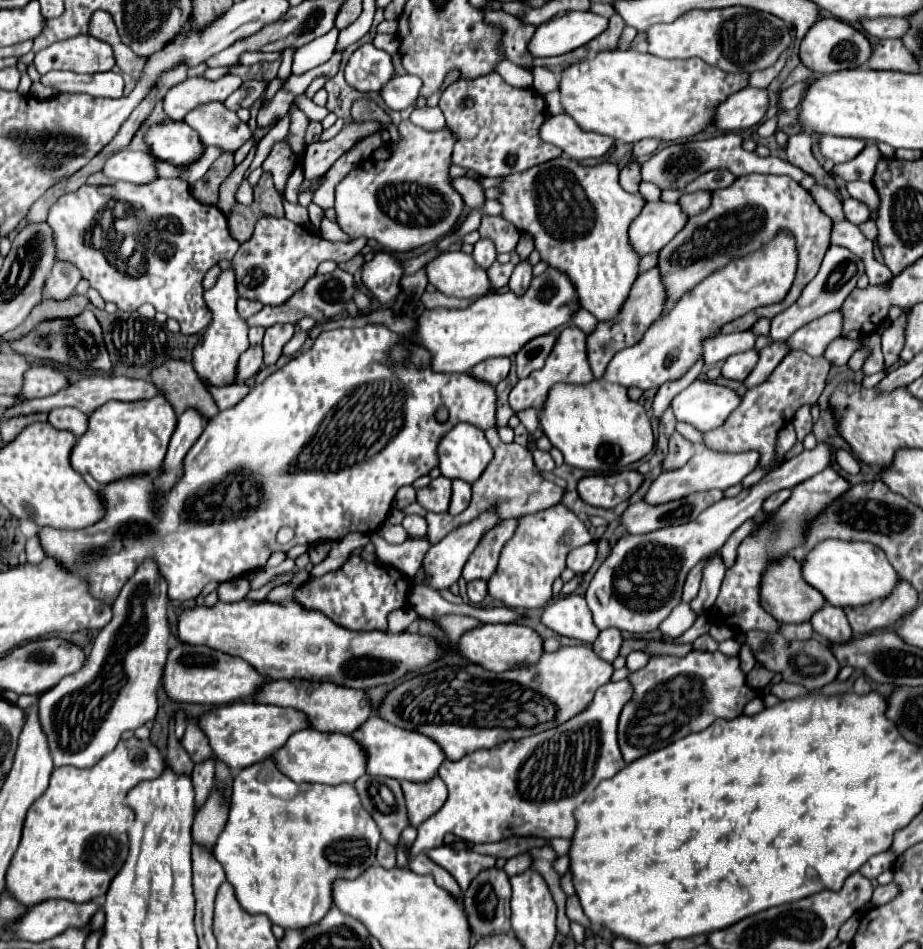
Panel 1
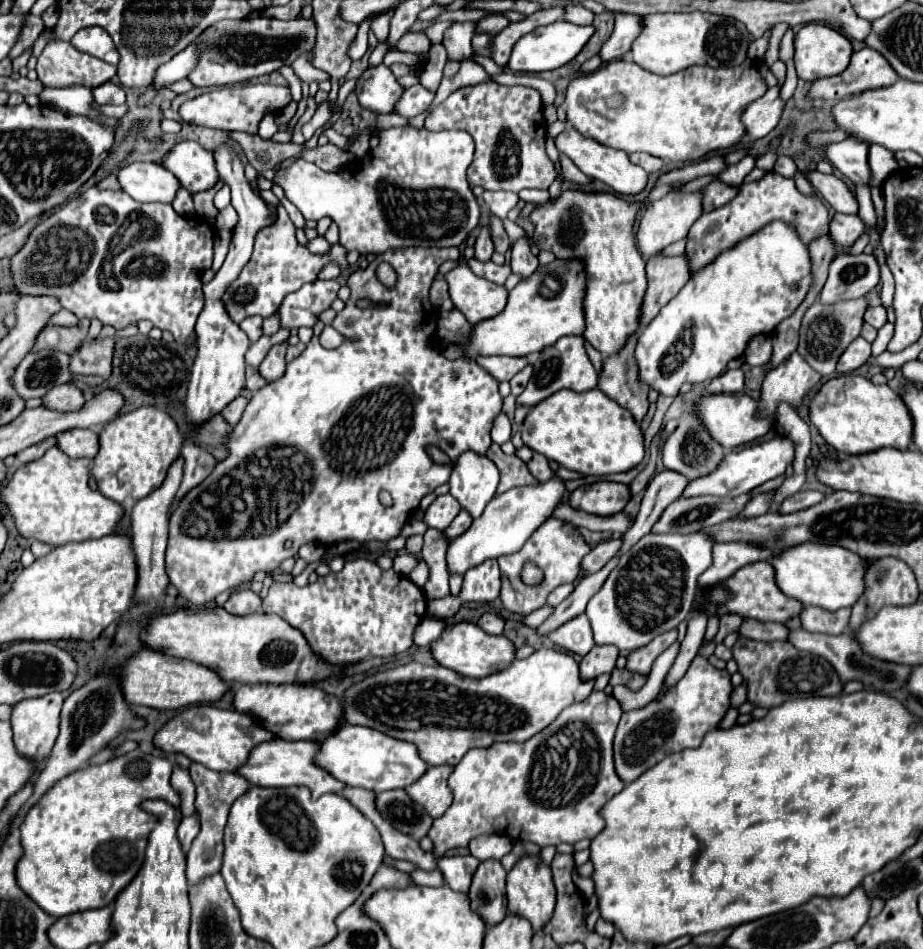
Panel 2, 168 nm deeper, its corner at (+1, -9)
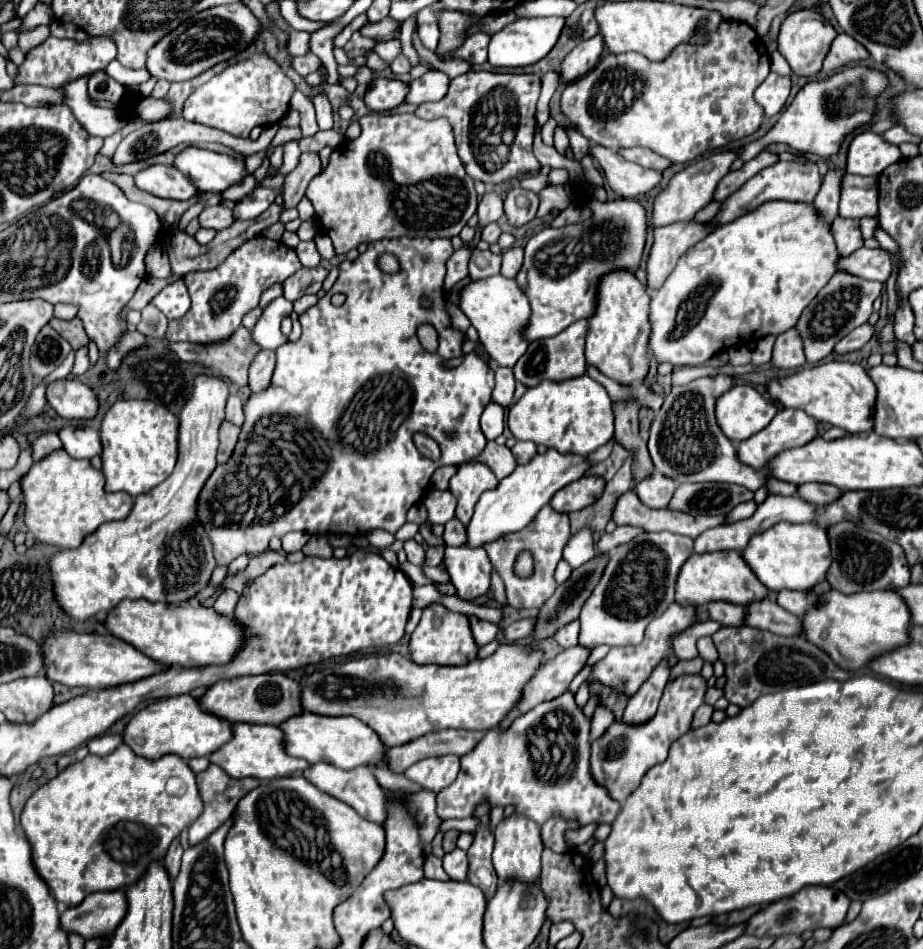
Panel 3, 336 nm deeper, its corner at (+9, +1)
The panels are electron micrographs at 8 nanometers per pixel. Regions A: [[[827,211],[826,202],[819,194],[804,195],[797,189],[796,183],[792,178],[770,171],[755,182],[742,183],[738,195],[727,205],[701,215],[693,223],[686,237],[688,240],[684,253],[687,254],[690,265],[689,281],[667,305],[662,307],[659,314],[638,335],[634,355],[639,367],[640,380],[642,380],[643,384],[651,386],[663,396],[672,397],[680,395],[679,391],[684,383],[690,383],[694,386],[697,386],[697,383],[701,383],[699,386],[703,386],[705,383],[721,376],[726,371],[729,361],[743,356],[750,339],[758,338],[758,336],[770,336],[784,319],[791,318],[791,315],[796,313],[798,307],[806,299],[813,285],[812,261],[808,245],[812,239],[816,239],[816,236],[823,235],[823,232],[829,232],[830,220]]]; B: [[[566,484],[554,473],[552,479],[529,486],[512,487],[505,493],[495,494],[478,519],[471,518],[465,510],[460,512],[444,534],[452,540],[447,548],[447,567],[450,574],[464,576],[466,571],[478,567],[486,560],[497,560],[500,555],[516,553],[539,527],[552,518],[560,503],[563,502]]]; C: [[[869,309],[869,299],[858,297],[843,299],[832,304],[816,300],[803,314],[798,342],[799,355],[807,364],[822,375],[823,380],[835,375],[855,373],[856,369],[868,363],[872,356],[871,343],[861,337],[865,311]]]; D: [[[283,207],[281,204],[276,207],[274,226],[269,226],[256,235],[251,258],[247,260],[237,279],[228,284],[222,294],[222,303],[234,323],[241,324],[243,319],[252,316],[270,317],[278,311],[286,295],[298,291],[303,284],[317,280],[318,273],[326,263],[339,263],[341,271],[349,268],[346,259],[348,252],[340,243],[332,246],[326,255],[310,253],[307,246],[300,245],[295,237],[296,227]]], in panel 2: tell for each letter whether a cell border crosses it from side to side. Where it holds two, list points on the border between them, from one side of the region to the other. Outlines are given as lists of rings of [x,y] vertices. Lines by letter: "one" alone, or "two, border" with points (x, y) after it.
A: two, border (807, 245), (792, 225), (783, 220), (775, 219), (730, 245), (710, 262), (690, 274)
B: two, border (474, 520), (461, 534), (452, 540)
C: two, border (859, 336), (840, 355), (835, 365), (836, 374)
D: one

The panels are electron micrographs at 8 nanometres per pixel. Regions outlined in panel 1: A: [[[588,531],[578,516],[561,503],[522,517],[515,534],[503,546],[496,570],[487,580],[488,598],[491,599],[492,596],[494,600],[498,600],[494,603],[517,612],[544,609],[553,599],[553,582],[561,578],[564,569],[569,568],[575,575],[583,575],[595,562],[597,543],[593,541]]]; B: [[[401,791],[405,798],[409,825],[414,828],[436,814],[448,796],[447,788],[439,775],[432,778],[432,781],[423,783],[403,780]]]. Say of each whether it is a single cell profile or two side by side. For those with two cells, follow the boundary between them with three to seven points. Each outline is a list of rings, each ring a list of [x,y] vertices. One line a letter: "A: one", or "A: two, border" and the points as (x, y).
A: two, border (592, 541), (590, 540), (572, 549), (565, 559), (566, 567)
B: one

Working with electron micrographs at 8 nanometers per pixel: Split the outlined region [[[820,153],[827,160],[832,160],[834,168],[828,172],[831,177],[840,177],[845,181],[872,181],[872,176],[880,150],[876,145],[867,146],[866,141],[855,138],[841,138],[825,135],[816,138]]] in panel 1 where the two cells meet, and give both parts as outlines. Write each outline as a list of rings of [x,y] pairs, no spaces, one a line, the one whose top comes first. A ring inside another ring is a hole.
[[[825,135],[816,138],[820,153],[827,160],[834,164],[848,162],[856,157],[867,146],[866,141],[855,138],[841,138],[832,135]]]
[[[876,145],[865,146],[865,148],[852,160],[836,164],[831,172],[831,177],[840,177],[845,181],[872,181],[872,176],[878,160],[880,160],[880,150]]]

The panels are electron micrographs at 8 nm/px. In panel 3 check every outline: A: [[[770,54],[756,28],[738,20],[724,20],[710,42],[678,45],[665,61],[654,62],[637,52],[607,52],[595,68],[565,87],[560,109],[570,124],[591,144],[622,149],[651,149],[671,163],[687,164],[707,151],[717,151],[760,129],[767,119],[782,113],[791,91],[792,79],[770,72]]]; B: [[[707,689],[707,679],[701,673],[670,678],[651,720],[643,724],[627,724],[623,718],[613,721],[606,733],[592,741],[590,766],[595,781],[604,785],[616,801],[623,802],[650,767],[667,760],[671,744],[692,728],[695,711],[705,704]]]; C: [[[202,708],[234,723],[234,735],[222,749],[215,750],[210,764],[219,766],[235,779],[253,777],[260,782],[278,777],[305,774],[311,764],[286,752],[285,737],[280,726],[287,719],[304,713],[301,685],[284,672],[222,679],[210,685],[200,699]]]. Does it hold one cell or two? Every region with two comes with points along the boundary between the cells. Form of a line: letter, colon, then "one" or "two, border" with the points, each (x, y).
A: two, border (769, 71), (753, 91), (754, 100), (762, 109), (765, 120)
B: one
C: two, border (234, 724), (242, 721), (279, 726)

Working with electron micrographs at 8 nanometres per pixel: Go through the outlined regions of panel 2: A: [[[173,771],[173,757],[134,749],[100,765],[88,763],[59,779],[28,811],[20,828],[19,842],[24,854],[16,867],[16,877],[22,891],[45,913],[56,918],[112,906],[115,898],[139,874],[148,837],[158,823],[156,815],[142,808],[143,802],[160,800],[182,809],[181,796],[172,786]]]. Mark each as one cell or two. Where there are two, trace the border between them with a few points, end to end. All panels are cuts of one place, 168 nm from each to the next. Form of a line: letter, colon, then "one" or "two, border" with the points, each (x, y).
A: one

